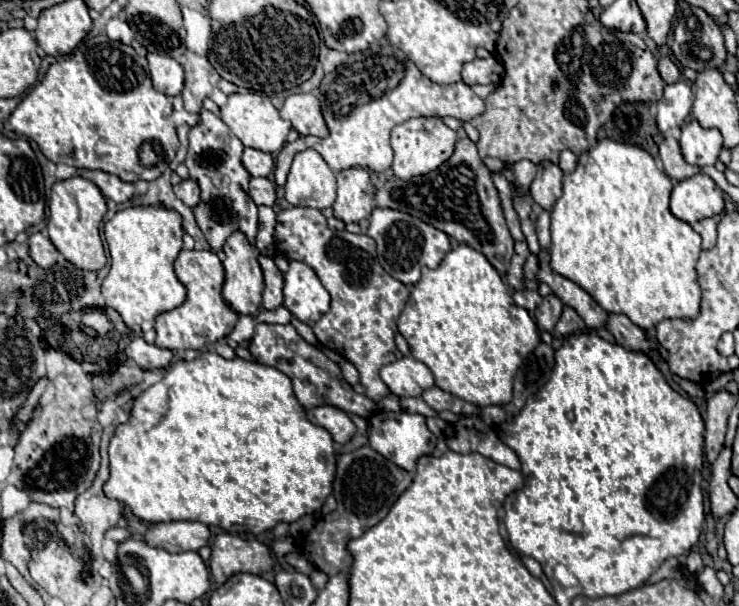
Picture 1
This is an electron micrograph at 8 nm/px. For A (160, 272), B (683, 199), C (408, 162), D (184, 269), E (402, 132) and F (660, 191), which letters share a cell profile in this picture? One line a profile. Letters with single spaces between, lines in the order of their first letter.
A
B
C E
D
F

